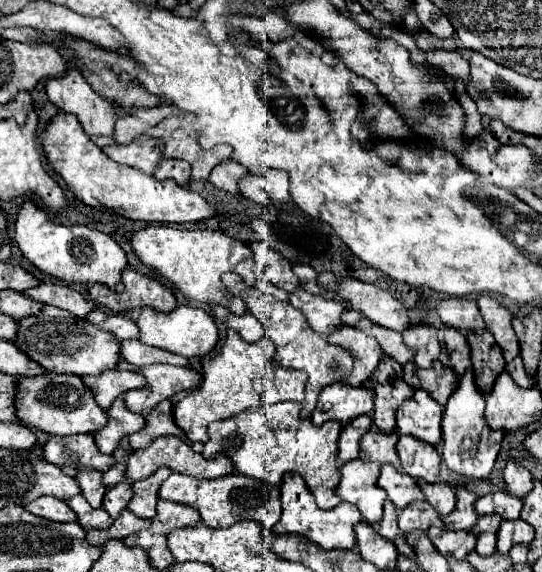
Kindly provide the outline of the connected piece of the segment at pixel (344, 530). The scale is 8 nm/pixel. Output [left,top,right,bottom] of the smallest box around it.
[273,474,361,550]

